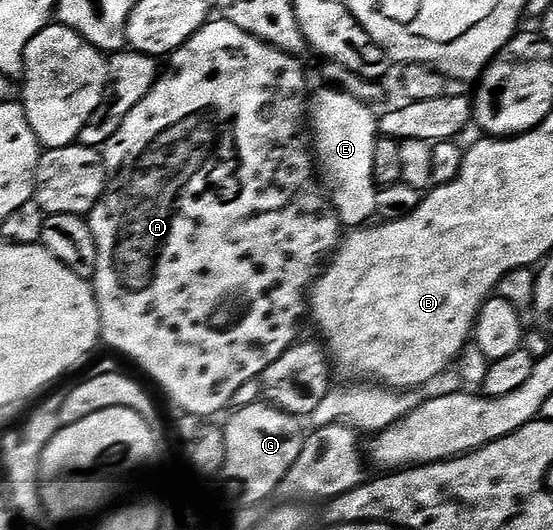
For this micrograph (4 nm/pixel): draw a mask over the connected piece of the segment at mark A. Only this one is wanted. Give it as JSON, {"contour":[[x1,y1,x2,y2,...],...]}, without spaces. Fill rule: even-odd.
{"contour":[[219,18,210,20,207,24,202,25,178,51,172,53,167,61,167,64,169,63,168,68,166,64,162,75,150,90,150,94,146,94,146,98,142,98,142,102,138,102,138,106,134,106,134,110,130,110,130,114,126,114,122,126,118,126,118,134,114,134,114,138,110,138,102,149,104,168,108,172,108,184,104,188,103,198,94,205,87,217,90,230,94,234,94,242,98,246,98,266,94,277,94,291,98,302,98,314,100,315,100,338,105,345,108,343,114,351,129,356,180,407,178,408,179,411,186,415,196,415,201,418,218,415,224,407,227,409,231,405,234,393,238,390,238,386,242,386,242,382,250,382,259,378,266,370,266,366,270,366,270,362,278,362,282,353,297,343,298,337,301,335,301,333,299,334,300,323,306,320,306,297,309,295,312,282,321,271,325,261,340,246,342,225,338,214,332,208,331,200,322,191,322,184,318,179,317,169,314,167,314,156,310,151,310,140,306,135,306,96,304,100,304,76,300,73,300,62,299,59,288,55,272,44,265,44,263,40,259,40,258,37,252,36,228,20]]}

